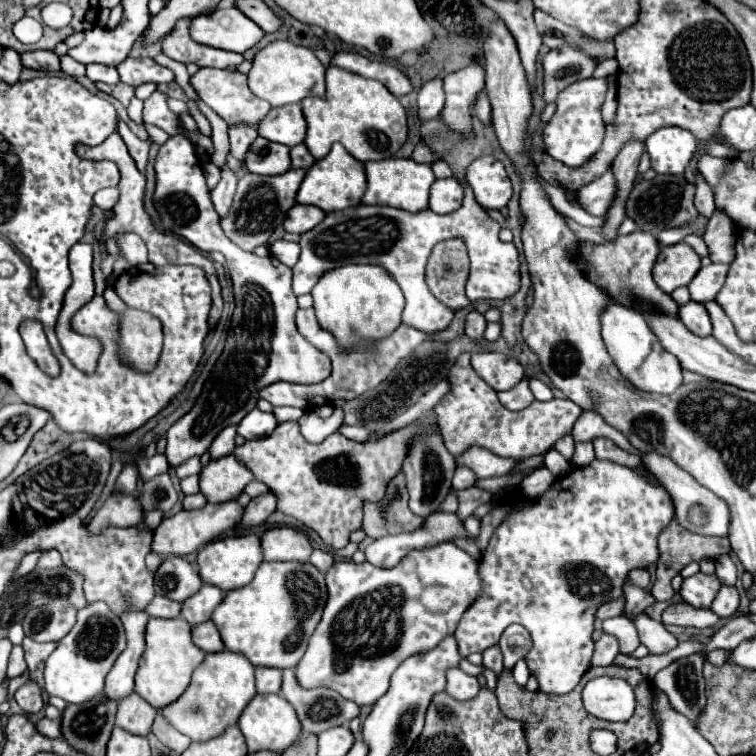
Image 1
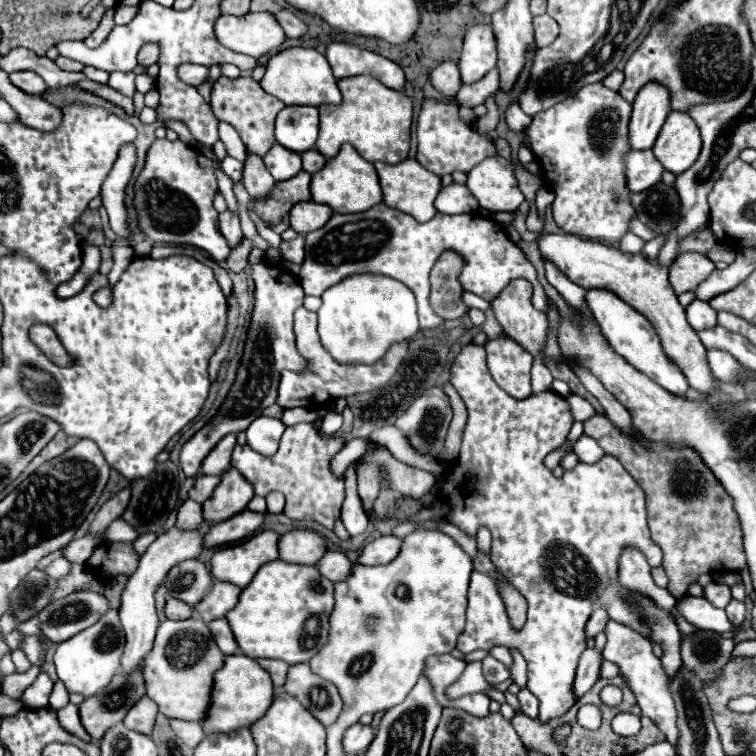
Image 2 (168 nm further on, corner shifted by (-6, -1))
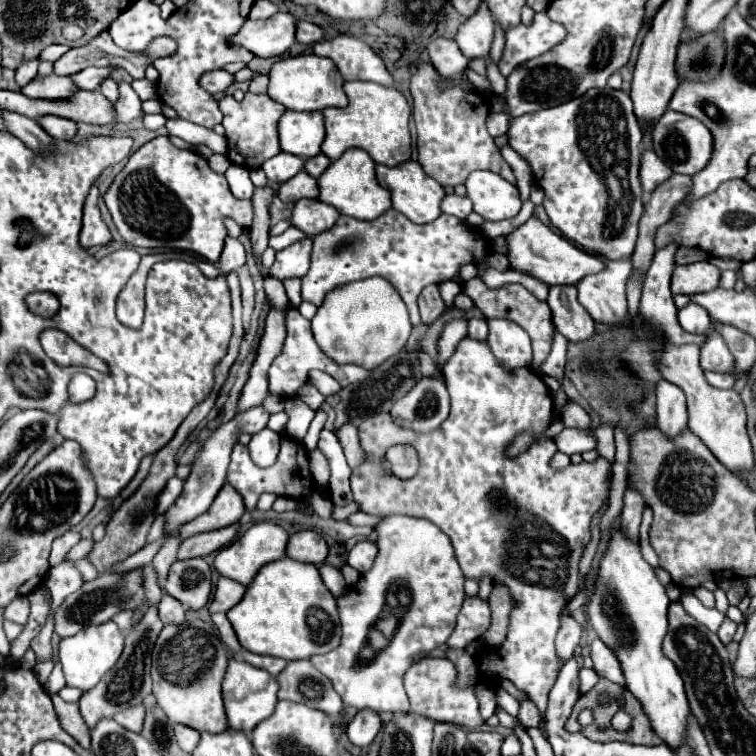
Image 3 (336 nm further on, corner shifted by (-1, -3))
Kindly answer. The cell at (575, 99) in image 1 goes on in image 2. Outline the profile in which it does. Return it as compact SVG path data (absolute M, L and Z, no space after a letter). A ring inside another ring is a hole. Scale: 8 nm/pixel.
M595 83L579 89L575 95L567 97L559 105L553 105L551 109L537 113L531 125L527 127L529 145L539 165L543 167L545 183L555 193L553 219L563 231L605 243L619 243L623 233L629 231L629 221L635 217L635 209L631 209L629 203L631 193L625 187L623 177L623 153L631 151L627 149L629 117L631 117L631 105L623 101L623 97L617 91L611 91L603 83Z

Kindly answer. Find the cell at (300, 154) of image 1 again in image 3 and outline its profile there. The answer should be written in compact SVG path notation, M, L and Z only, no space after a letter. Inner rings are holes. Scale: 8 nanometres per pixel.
M320 153L320 155L316 155L314 159L308 159L308 161L306 161L306 165L304 165L304 169L308 171L308 175L312 175L314 179L318 179L318 177L326 171L326 167L328 167L328 165L330 165L330 159L328 159L326 155L322 155L322 153Z

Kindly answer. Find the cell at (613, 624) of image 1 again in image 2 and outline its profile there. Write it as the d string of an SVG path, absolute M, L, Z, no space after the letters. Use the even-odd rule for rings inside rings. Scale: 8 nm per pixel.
M609 621L605 627L605 635L607 635L607 645L603 649L603 657L611 663L617 663L621 669L621 677L629 683L631 691L637 697L637 703L643 711L645 717L649 717L667 737L667 741L677 747L679 741L679 727L677 727L677 709L673 703L673 695L669 691L669 679L667 673L661 665L661 659L657 659L651 651L651 641L643 635L639 635L637 631L633 631L631 627L617 623L617 621Z

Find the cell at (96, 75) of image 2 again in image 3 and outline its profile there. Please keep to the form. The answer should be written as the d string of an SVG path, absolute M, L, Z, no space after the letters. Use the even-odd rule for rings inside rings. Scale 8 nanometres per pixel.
M106 79L106 81L100 85L100 93L102 93L108 101L116 103L116 101L118 101L118 83L116 83L114 79Z

